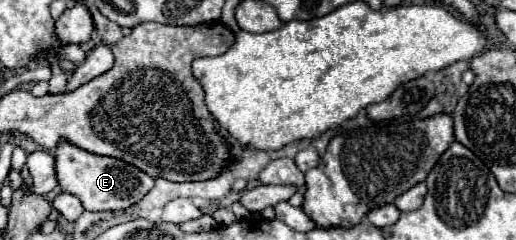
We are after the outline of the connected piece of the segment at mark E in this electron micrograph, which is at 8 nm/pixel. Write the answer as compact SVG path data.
M59 145L55 149L55 169L59 177L59 185L65 193L73 193L83 201L83 207L87 211L119 211L129 209L137 201L141 201L155 185L155 179L143 173L141 169L135 169L133 165L127 165L125 161L113 159L113 157L95 157L93 153L83 153L83 149L75 149L75 145Z

